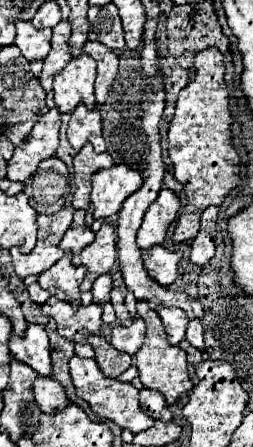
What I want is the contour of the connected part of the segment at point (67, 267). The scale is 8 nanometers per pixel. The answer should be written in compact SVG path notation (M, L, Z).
M64 255L58 263L52 265L52 269L46 269L38 275L38 285L46 291L50 291L54 297L72 303L74 307L80 307L80 283L86 277L86 267L72 265L74 255Z

